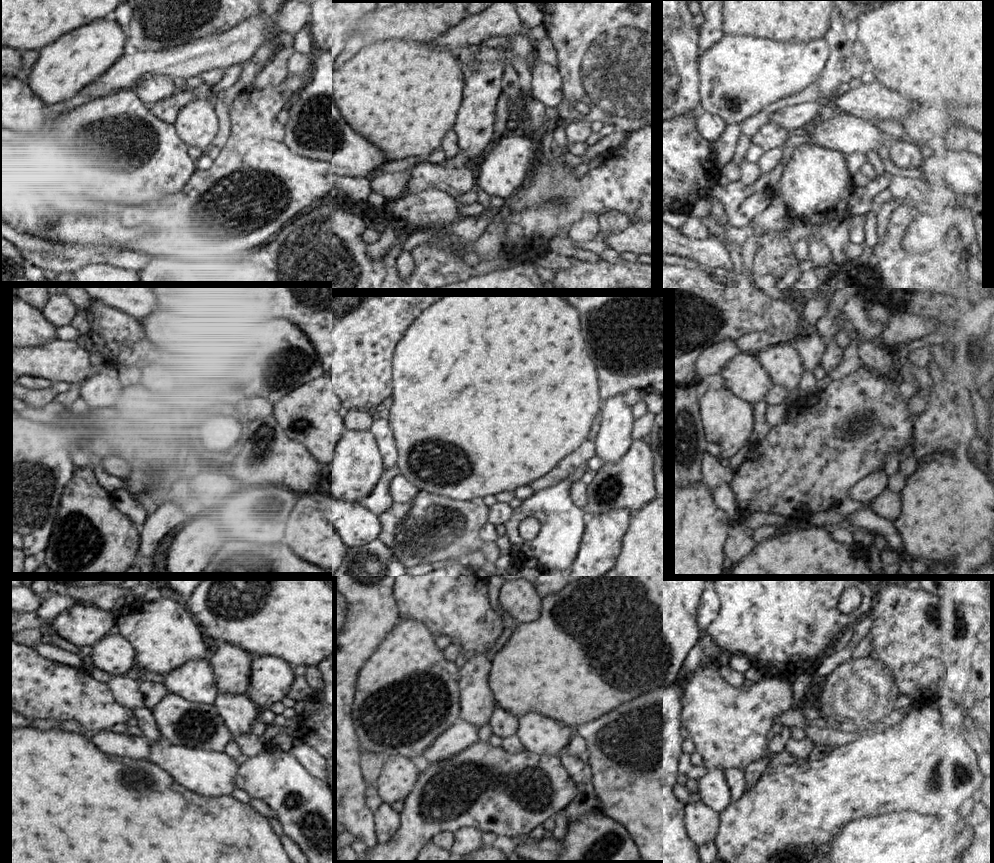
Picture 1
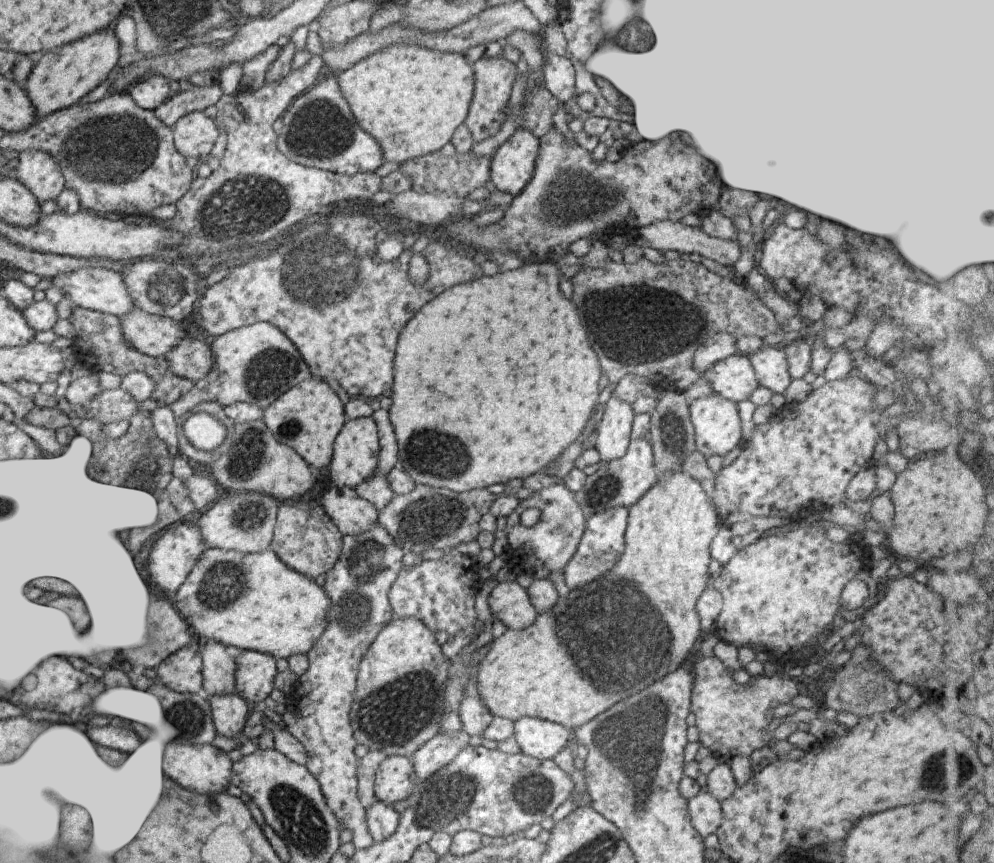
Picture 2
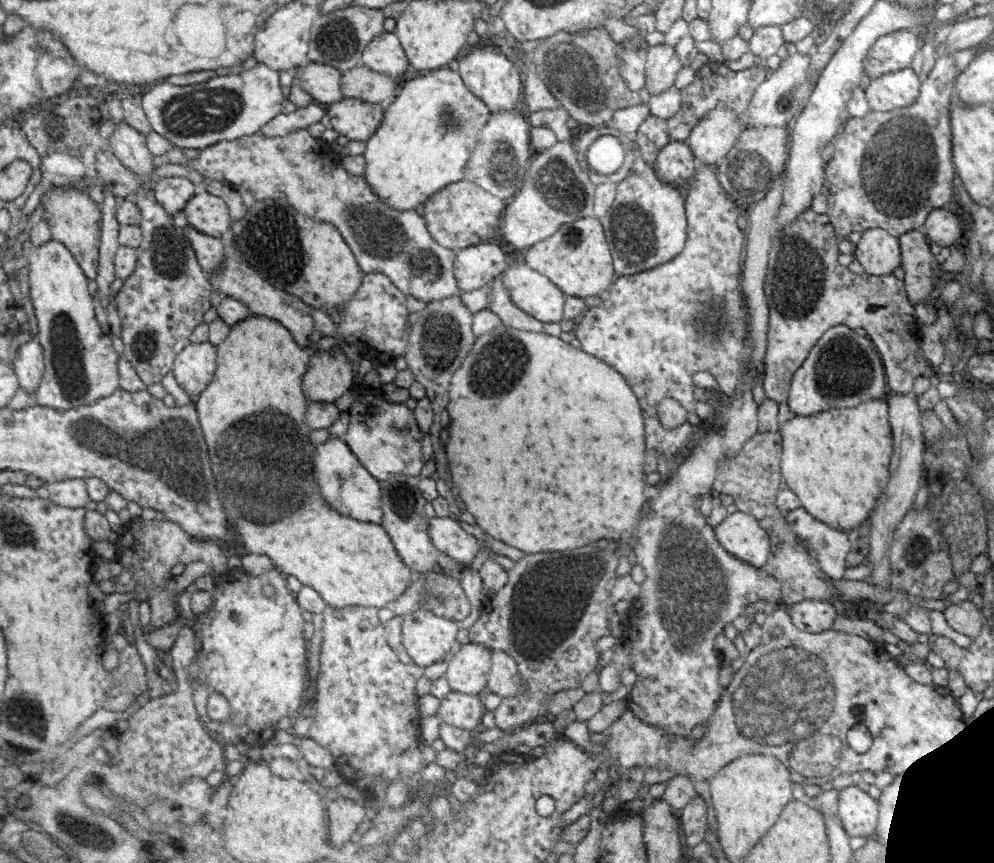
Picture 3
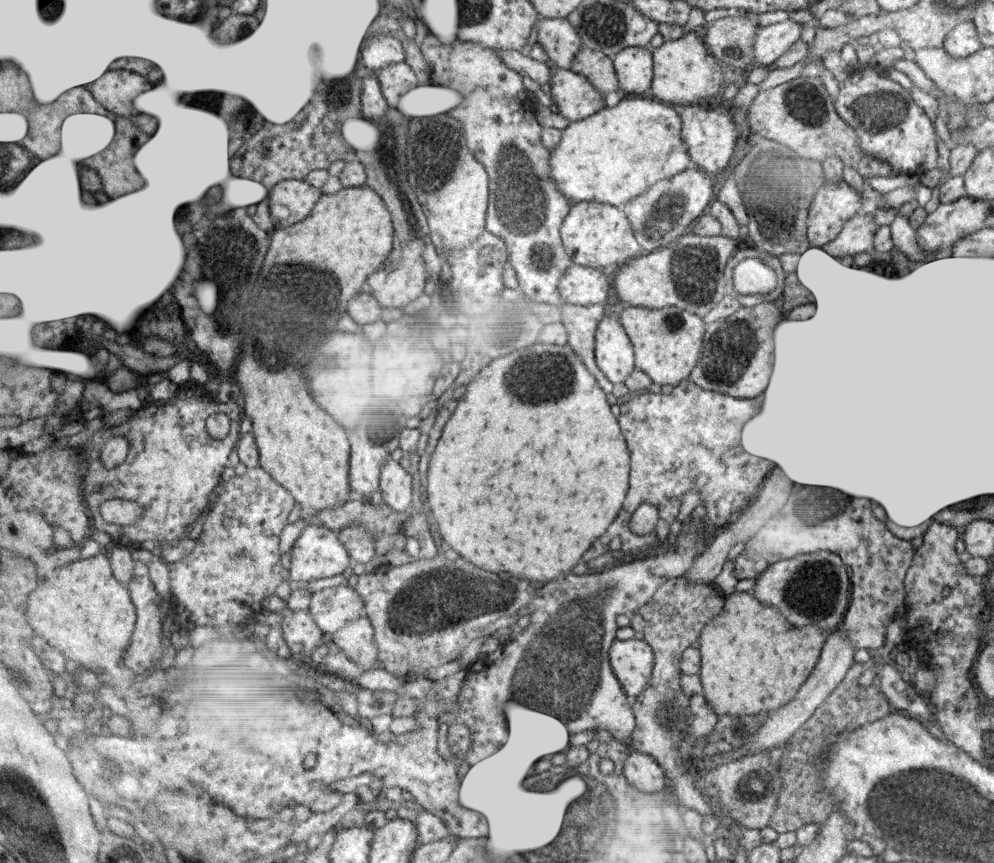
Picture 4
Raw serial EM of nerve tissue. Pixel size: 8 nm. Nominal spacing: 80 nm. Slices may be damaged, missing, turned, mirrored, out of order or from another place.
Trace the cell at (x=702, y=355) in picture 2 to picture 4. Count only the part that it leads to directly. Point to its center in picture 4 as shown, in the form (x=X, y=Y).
(x=354, y=640)

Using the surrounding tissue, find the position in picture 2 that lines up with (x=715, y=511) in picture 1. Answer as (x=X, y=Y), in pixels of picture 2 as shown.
(x=704, y=513)

